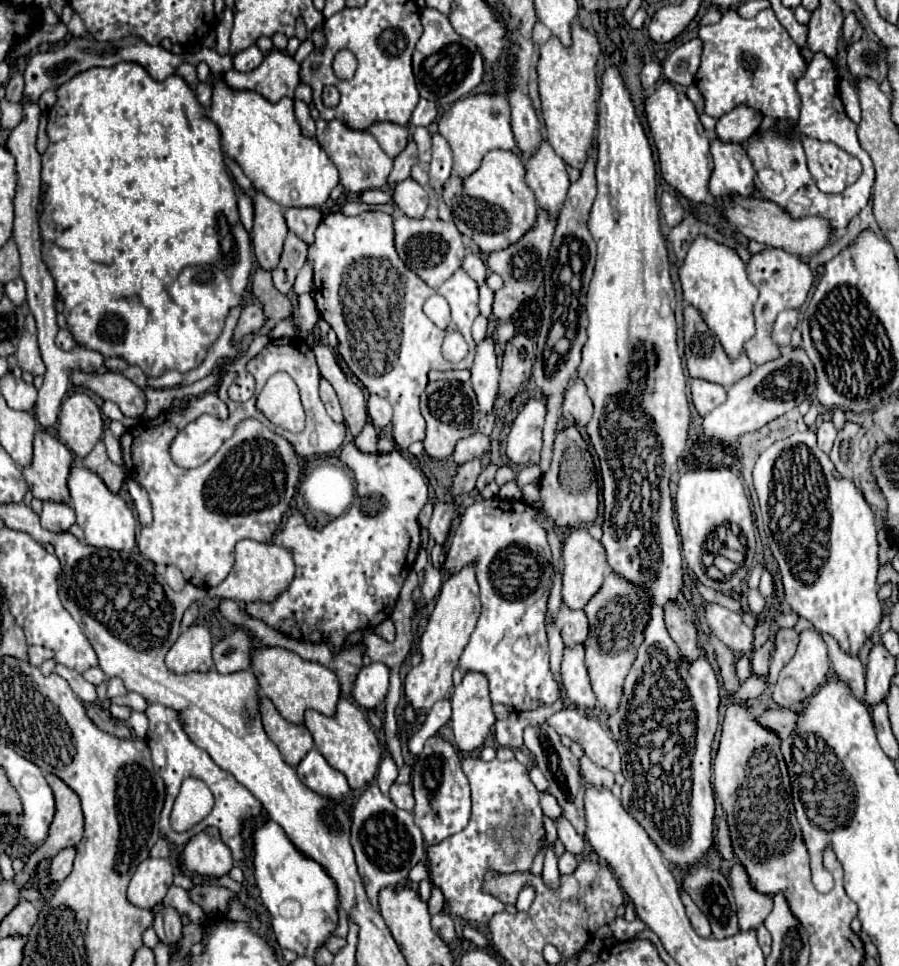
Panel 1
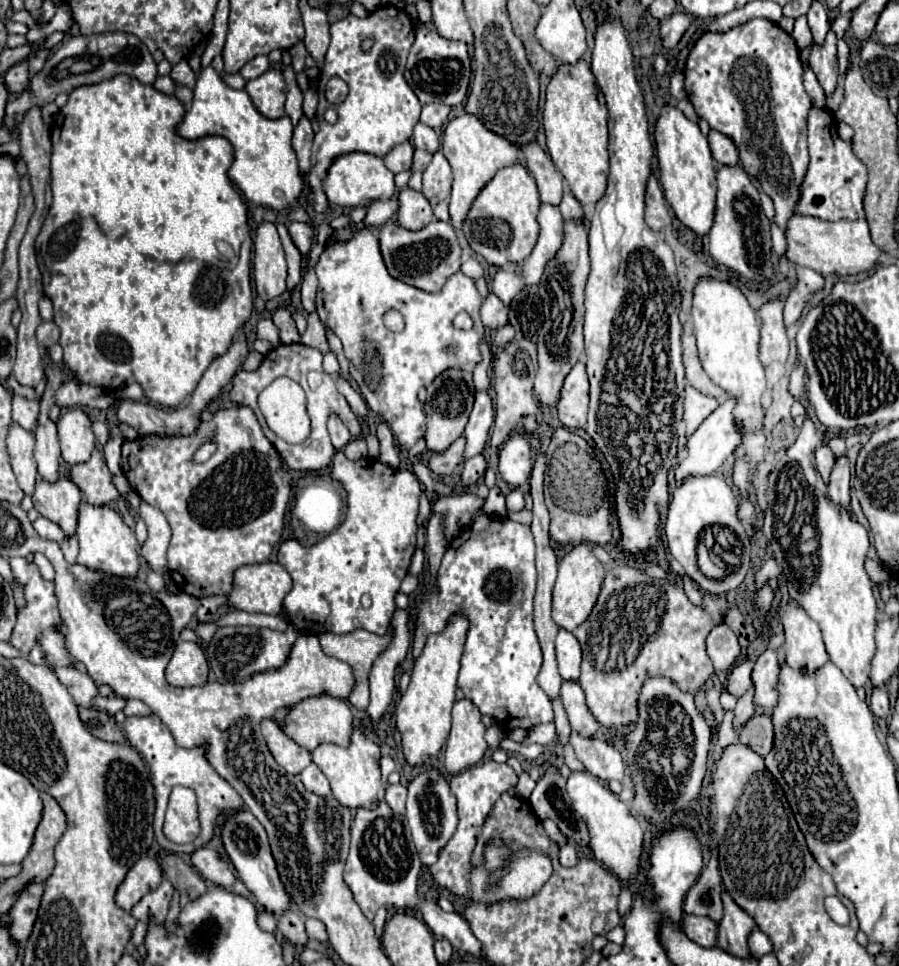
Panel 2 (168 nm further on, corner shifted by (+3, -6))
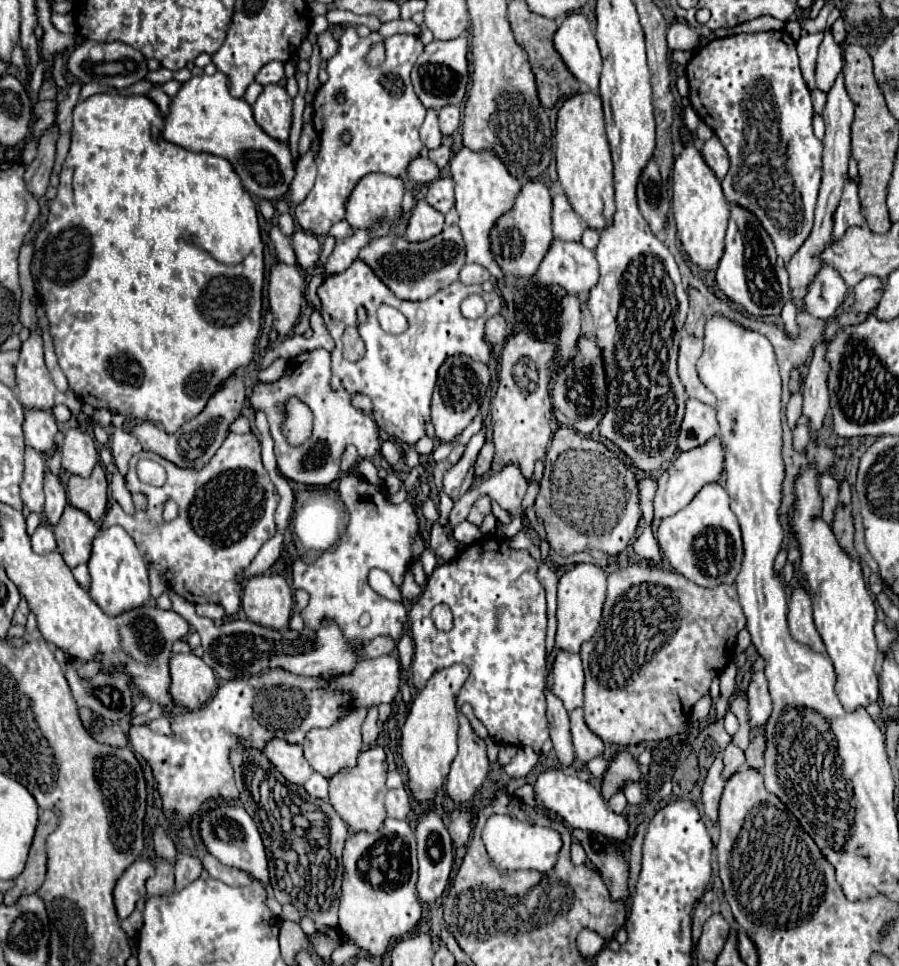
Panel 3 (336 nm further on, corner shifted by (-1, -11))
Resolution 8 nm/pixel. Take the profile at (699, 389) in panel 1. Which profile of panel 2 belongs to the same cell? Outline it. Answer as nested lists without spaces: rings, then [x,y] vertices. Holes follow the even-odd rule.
[[[686,386],[686,394],[684,394],[684,420],[686,420],[686,432],[692,434],[702,420],[716,410],[718,400],[712,396],[706,396],[702,392],[698,392],[692,386]]]

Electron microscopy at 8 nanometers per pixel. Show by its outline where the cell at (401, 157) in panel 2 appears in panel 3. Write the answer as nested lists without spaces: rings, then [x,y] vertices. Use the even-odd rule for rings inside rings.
[[[420,155],[418,159],[412,161],[412,167],[408,167],[408,179],[416,181],[416,183],[430,183],[436,181],[440,177],[440,169],[436,167],[436,163],[432,163],[426,155]]]

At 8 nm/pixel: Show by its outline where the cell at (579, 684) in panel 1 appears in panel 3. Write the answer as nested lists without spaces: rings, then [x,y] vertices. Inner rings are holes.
[[[582,709],[572,711],[570,715],[570,733],[572,733],[572,741],[574,741],[574,751],[578,761],[590,761],[594,757],[600,757],[604,751],[604,743],[598,735],[594,735],[588,725],[584,723],[584,713]]]

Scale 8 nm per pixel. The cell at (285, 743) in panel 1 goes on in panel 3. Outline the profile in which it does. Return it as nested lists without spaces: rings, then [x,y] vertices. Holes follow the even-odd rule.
[[[272,739],[272,743],[268,743],[266,747],[266,757],[268,761],[290,781],[296,785],[304,785],[308,781],[308,777],[312,775],[312,767],[308,765],[308,761],[302,755],[302,747],[300,745],[292,745],[286,743],[284,739]]]

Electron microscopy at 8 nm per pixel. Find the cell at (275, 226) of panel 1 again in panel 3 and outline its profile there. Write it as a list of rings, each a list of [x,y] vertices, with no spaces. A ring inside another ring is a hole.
[[[278,263],[272,267],[268,297],[274,313],[274,329],[280,339],[288,337],[300,319],[302,297],[304,297],[302,287],[304,287],[304,277],[300,275],[296,265],[288,267],[284,263]]]

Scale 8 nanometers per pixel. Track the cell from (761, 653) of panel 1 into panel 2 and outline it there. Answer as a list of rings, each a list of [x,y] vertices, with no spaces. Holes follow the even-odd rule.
[[[750,686],[748,692],[738,698],[738,704],[736,704],[734,712],[736,712],[734,728],[740,730],[740,726],[742,726],[744,722],[748,722],[748,720],[754,716],[754,712],[756,712],[756,708],[754,708],[754,686]]]

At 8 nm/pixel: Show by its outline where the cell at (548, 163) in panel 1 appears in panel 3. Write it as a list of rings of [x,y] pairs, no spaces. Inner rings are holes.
[[[554,239],[532,281],[542,285],[560,285],[568,293],[590,293],[598,283],[598,263],[592,251],[580,243],[564,243]]]

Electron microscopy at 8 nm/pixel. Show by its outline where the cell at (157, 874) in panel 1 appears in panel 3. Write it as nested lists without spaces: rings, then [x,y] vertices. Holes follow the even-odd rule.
[[[134,861],[116,881],[114,887],[114,905],[120,919],[126,919],[140,897],[144,897],[144,883],[152,877],[152,863],[150,861]]]

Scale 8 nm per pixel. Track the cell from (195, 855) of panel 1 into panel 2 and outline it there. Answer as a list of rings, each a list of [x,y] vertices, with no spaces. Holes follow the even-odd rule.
[[[198,848],[192,854],[192,866],[200,872],[202,878],[222,888],[230,888],[236,880],[230,870],[230,864],[224,858],[220,858],[216,850],[210,850],[210,848]]]

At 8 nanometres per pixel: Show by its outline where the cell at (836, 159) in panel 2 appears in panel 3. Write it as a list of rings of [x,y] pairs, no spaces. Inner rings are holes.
[[[846,179],[844,191],[842,191],[842,201],[834,215],[834,239],[842,239],[848,227],[864,225],[864,223],[866,223],[866,219],[862,215],[860,201],[858,201],[858,183],[850,183]]]

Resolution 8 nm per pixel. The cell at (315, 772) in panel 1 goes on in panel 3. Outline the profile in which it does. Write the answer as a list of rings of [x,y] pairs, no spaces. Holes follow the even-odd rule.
[[[312,773],[312,777],[304,783],[304,789],[314,799],[328,799],[328,781],[320,773]]]

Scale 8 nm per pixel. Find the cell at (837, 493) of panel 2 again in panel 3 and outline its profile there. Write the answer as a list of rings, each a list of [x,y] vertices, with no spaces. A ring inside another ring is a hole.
[[[846,507],[836,509],[836,523],[832,525],[832,531],[834,531],[836,541],[842,547],[842,551],[848,555],[854,555],[854,547],[852,547],[854,525],[852,525],[852,515],[848,513]]]

